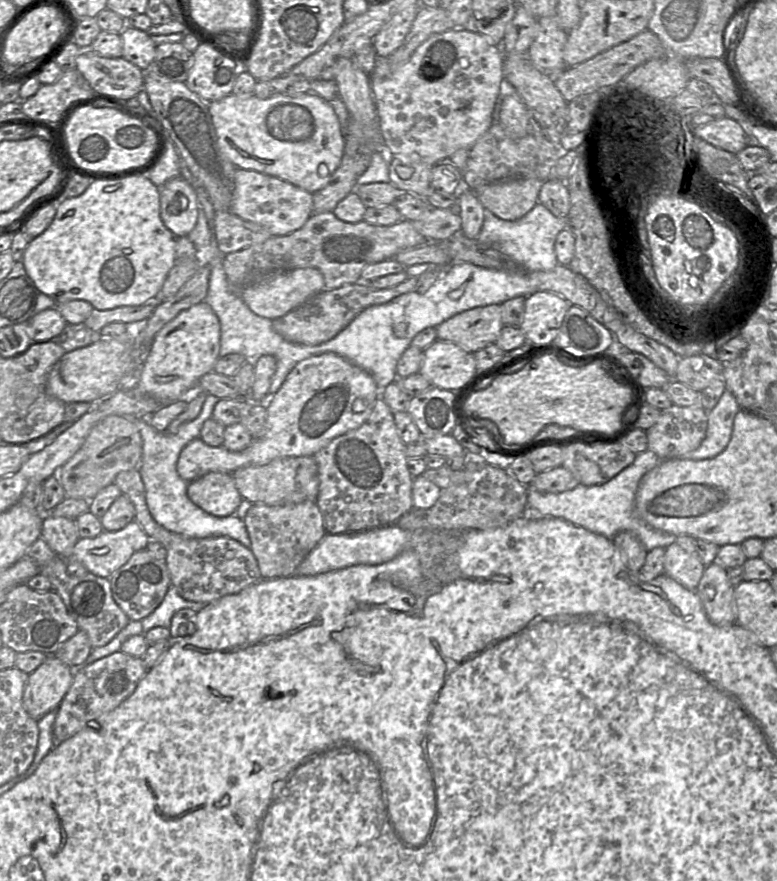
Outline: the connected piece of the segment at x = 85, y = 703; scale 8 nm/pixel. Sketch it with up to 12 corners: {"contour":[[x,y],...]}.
{"contour":[[121,650],[80,669],[57,708],[55,745],[114,710],[147,673]]}

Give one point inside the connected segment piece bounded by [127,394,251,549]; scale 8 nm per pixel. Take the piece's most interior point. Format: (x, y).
(166, 492)

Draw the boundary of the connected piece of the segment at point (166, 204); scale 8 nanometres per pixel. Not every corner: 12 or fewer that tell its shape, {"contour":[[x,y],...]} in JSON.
{"contour":[[187,172],[159,187],[160,216],[175,237],[198,218]]}

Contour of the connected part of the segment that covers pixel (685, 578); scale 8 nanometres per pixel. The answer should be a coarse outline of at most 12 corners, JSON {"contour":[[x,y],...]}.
{"contour":[[676,542],[663,574],[695,591],[706,566]]}

